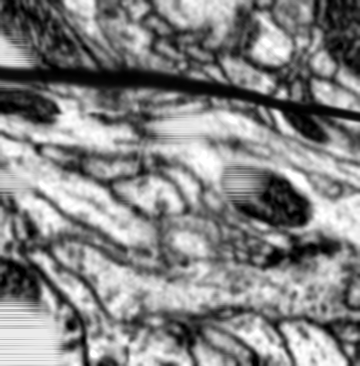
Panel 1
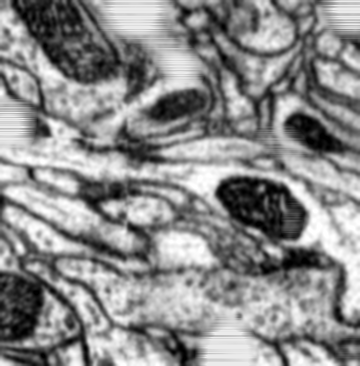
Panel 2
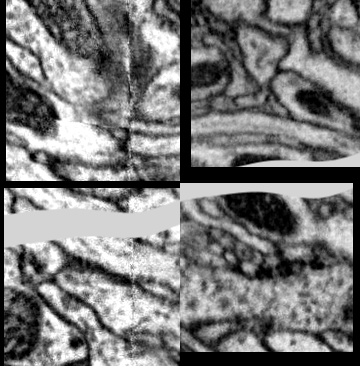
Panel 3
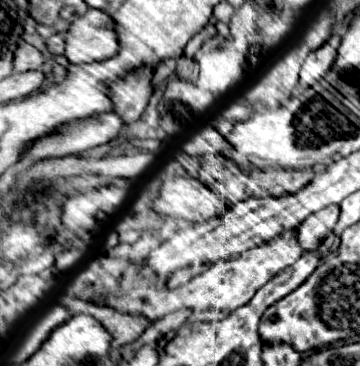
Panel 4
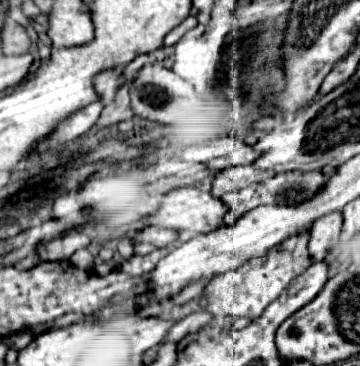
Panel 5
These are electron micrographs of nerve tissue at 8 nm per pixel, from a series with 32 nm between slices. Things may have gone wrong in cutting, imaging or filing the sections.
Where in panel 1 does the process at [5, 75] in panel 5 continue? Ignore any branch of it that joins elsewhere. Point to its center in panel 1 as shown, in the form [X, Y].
[324, 95]

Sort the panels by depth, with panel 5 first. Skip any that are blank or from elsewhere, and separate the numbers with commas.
5, 4, 3, 1, 2

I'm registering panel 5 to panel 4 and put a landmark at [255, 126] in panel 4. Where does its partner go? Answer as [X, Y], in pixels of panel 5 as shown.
[274, 136]

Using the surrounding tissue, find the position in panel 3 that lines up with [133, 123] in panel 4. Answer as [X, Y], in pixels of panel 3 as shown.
[259, 83]

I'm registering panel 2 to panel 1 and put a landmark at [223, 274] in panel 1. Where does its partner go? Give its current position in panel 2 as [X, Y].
[217, 283]

